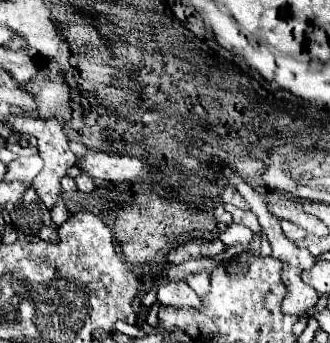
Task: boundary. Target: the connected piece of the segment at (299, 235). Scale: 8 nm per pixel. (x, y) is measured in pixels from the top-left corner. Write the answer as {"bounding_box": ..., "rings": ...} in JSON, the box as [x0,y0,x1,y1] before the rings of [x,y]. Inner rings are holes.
{"bounding_box":[282,222,306,242],"rings":[[[282,222],[282,232],[284,232],[292,242],[302,240],[302,238],[304,238],[304,234],[306,234],[306,230],[302,230],[302,228],[294,226],[292,222]]]}

